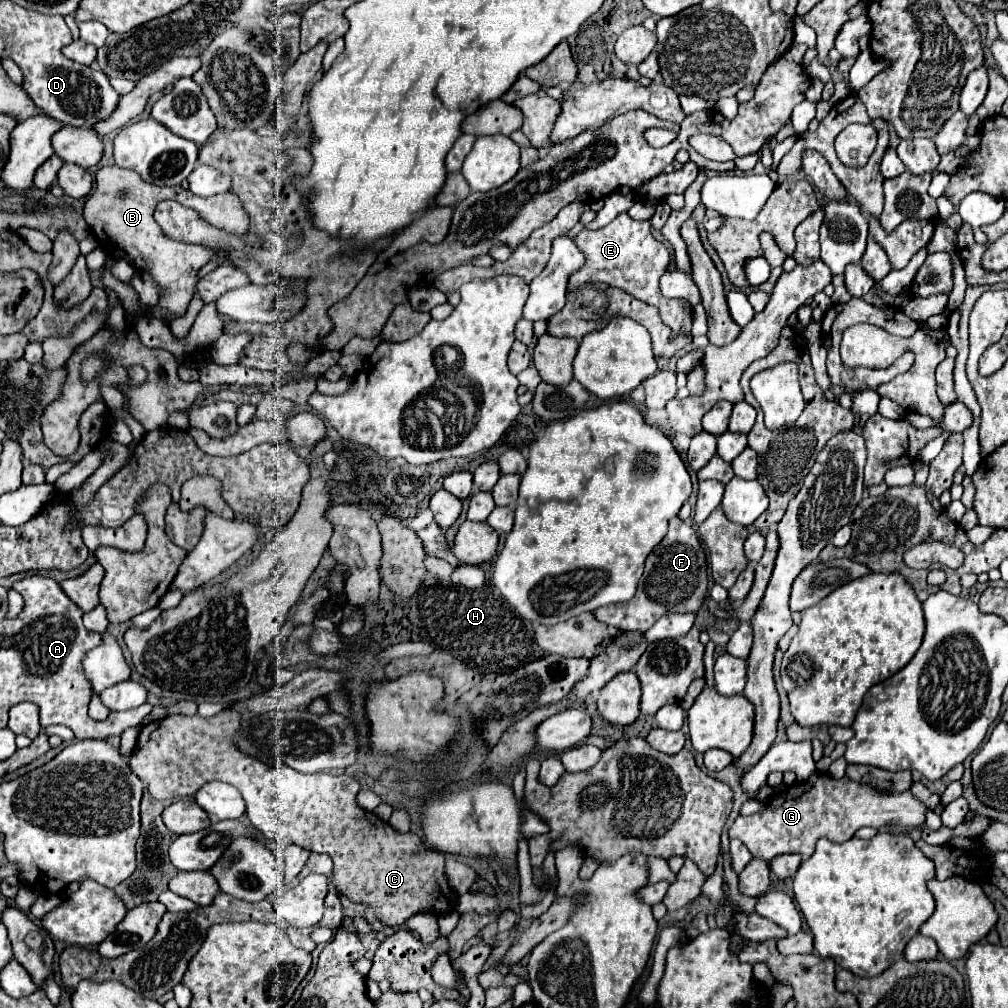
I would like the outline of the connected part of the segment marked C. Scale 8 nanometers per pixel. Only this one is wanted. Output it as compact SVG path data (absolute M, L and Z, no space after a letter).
M229 708L227 712L219 712L219 716L201 718L201 716L165 716L163 720L155 720L141 728L139 742L135 752L131 754L131 770L147 782L151 796L157 800L177 798L177 796L193 796L203 784L209 780L221 780L233 784L245 804L247 818L255 830L259 830L265 838L277 844L297 844L305 850L329 854L333 860L333 876L331 882L339 896L347 896L351 902L359 902L367 908L373 908L375 916L389 928L401 926L415 914L433 912L437 916L445 916L455 912L459 902L459 894L451 888L445 876L445 858L437 852L423 852L421 838L415 832L397 832L387 822L379 820L373 812L367 812L357 806L359 784L347 776L333 774L301 774L287 766L271 768L259 760L251 760L247 754L239 752L233 744L235 728L239 728L239 712Z

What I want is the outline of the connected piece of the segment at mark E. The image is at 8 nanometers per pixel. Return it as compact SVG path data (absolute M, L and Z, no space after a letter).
M623 212L611 224L597 232L579 232L573 242L579 250L583 250L585 264L575 274L571 274L567 284L569 290L575 290L585 282L603 282L607 286L621 288L637 300L655 306L663 324L671 328L671 338L691 334L691 304L685 298L665 298L659 290L659 278L667 272L671 258L669 250L653 238L649 222L635 222Z

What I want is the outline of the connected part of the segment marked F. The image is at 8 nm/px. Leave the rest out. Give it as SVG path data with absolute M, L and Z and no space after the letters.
M673 516L669 520L667 536L657 544L657 548L647 556L645 572L639 580L637 592L629 602L601 606L593 616L609 626L619 628L621 632L645 632L651 628L665 612L697 612L707 594L707 560L703 546L695 534L695 528Z

